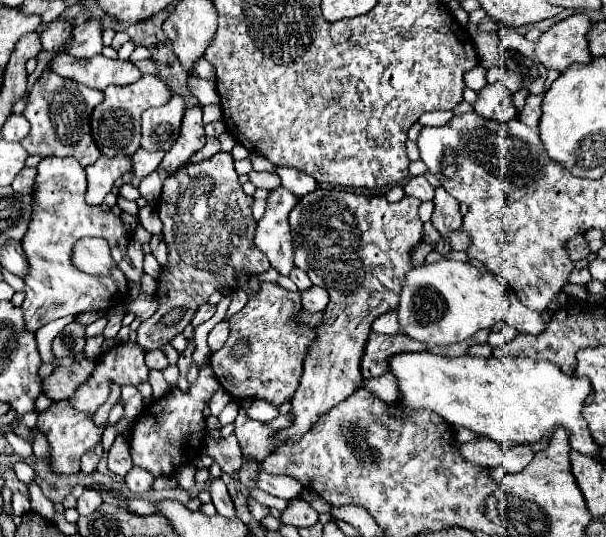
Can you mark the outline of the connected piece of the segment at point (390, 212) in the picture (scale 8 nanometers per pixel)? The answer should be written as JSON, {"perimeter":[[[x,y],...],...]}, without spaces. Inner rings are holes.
{"perimeter":[[[314,190],[298,200],[298,204],[290,212],[290,228],[292,228],[292,242],[294,242],[294,264],[302,268],[310,280],[326,288],[330,296],[330,304],[324,310],[324,324],[316,330],[318,338],[310,344],[310,352],[304,360],[304,374],[300,384],[292,396],[290,408],[290,426],[282,428],[274,434],[278,442],[276,448],[300,440],[320,416],[324,416],[332,406],[348,398],[354,390],[358,390],[362,374],[360,374],[360,358],[364,344],[370,334],[370,322],[388,312],[398,308],[400,288],[404,282],[406,272],[410,266],[410,250],[422,240],[422,222],[418,218],[420,200],[404,196],[400,202],[388,202],[384,196],[364,196],[354,194],[348,190]]]}

